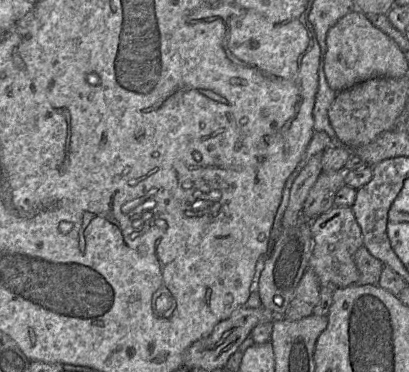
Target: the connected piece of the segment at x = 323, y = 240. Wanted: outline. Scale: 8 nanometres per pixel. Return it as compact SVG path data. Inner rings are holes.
M334 206L328 212L311 222L313 249L309 259L309 268L316 274L320 288L345 288L359 285L359 271L354 255L363 246L362 231L351 207Z

